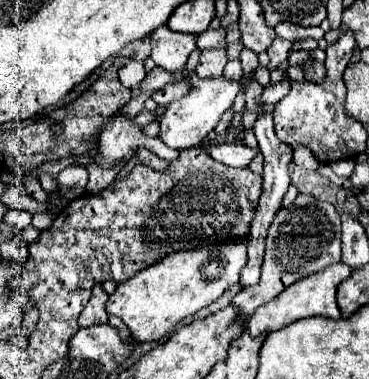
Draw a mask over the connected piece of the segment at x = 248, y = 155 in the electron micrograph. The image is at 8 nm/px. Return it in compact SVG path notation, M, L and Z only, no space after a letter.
M212 144L208 148L208 154L232 168L248 168L250 162L260 154L260 150L248 148L248 146L238 146L238 144Z

